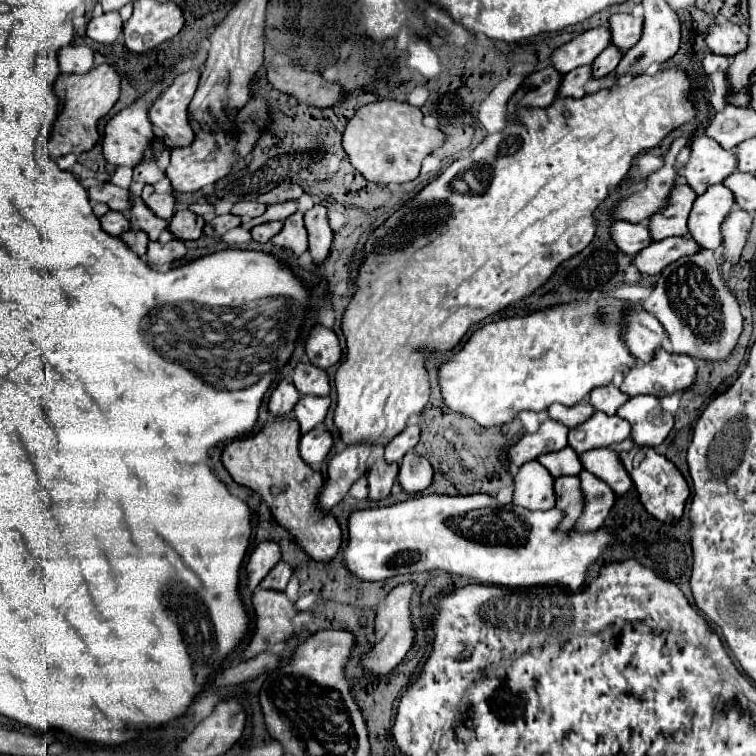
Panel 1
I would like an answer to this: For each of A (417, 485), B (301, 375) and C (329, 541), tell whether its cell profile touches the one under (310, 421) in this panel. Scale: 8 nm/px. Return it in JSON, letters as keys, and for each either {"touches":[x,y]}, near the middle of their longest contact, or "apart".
{"A":"apart","B":{"touches":[315,395]},"C":{"touches":[295,417]}}

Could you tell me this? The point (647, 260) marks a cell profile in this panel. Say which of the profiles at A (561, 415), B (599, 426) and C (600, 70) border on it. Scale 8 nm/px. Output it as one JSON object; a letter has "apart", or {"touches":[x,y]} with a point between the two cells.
{"A":"apart","B":"apart","C":"apart"}

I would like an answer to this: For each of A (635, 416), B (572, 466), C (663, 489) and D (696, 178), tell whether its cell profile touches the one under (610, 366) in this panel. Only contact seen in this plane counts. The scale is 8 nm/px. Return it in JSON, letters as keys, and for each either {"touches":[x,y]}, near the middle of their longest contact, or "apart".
{"A":"apart","B":"apart","C":"apart","D":"apart"}

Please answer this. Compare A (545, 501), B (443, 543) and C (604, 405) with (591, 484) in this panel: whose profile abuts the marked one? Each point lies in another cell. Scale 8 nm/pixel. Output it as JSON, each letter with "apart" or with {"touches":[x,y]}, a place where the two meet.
{"A":"apart","B":{"touches":[587,531]},"C":"apart"}

